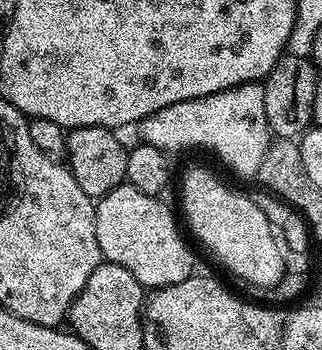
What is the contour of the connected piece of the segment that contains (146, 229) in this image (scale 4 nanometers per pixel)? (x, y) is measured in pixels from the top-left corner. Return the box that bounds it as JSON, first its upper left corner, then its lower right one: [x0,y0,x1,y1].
[94,183,195,289]

